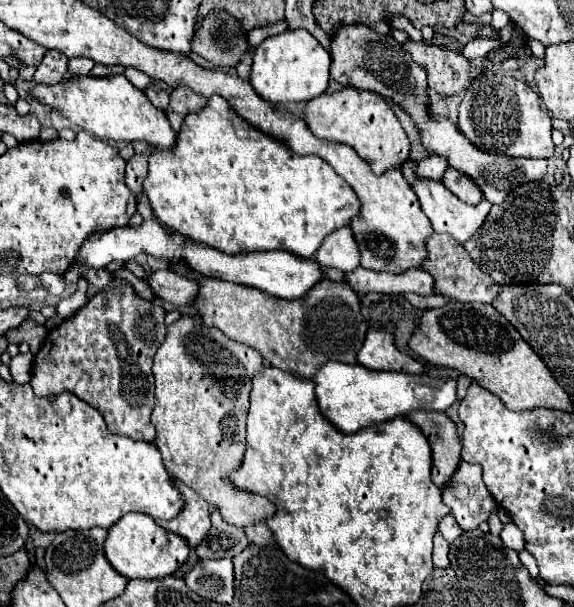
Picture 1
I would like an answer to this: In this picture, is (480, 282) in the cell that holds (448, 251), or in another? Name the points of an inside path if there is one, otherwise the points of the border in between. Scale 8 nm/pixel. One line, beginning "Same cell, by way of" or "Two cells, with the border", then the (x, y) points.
Same cell, by way of (465, 262), (474, 279)

